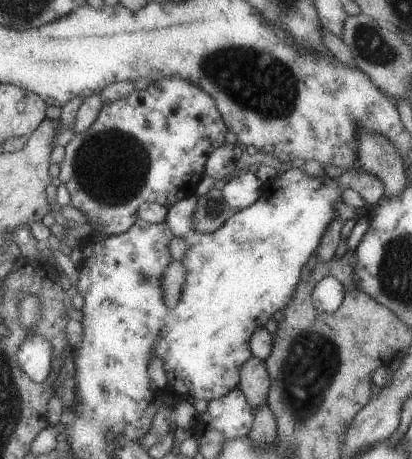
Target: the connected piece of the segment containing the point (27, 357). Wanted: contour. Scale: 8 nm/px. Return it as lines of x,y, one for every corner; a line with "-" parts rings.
29,334
17,350
17,361
24,374
35,383
43,383
50,372
52,345
45,336

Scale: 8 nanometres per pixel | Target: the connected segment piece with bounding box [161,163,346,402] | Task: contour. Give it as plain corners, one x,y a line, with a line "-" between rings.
297,163
284,172
281,179
276,177
264,181
264,191
254,204
237,210
218,230
211,233
201,233
195,229
195,194
168,208
165,221
174,236
182,237
189,246
182,260
188,271
182,296
176,308
167,312
161,332
161,338
169,346
163,368
168,374
170,392
176,392
180,398
191,398
192,402
198,398
211,401
226,396
239,386
241,368
253,356
249,345
252,334
259,327
265,327
275,312
283,312
296,294
304,266
317,252
321,238
338,216
335,206
342,201
341,192
346,188
335,179
337,172
324,171
324,174
311,176
302,163

